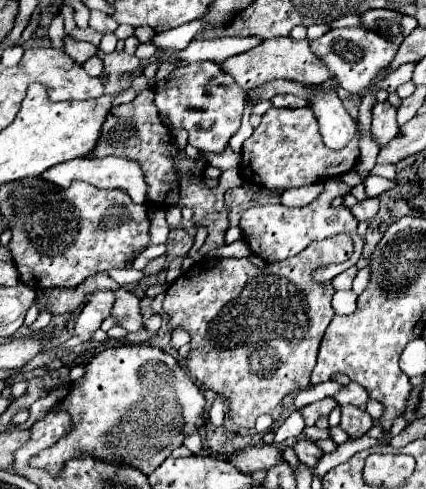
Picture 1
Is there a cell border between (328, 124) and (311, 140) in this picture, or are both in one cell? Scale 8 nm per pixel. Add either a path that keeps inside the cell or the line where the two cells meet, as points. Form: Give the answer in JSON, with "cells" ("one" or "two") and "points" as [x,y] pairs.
{"cells":"two","points":[[310,106],[317,118],[323,143],[332,150],[341,150],[351,143],[351,140],[356,135],[356,120]]}

